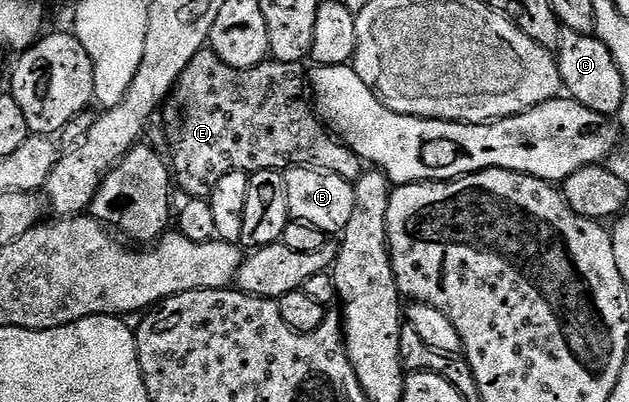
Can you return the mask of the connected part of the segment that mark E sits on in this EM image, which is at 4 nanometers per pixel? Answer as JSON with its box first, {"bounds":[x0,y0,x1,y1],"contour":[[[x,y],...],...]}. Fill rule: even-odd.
{"bounds":[162,50,362,198],"contour":[[[205,50],[194,54],[194,62],[190,62],[190,66],[186,66],[186,70],[182,70],[182,74],[178,78],[175,87],[172,89],[171,95],[168,96],[166,103],[162,108],[162,117],[166,123],[172,127],[172,160],[170,156],[170,175],[174,181],[175,187],[180,188],[188,198],[207,198],[211,196],[214,186],[218,186],[219,180],[230,174],[231,172],[254,173],[258,170],[283,170],[286,168],[321,168],[323,172],[333,172],[342,178],[355,182],[360,177],[362,171],[362,161],[359,156],[354,155],[352,149],[347,144],[336,139],[327,128],[324,127],[319,115],[314,111],[313,105],[310,103],[309,97],[306,95],[306,68],[303,63],[291,64],[290,62],[282,62],[281,60],[273,60],[271,58],[263,60],[258,66],[247,68],[246,70],[238,70],[234,66],[226,66],[226,62],[222,62],[222,58],[218,58],[218,54],[214,54],[210,50]]]}

